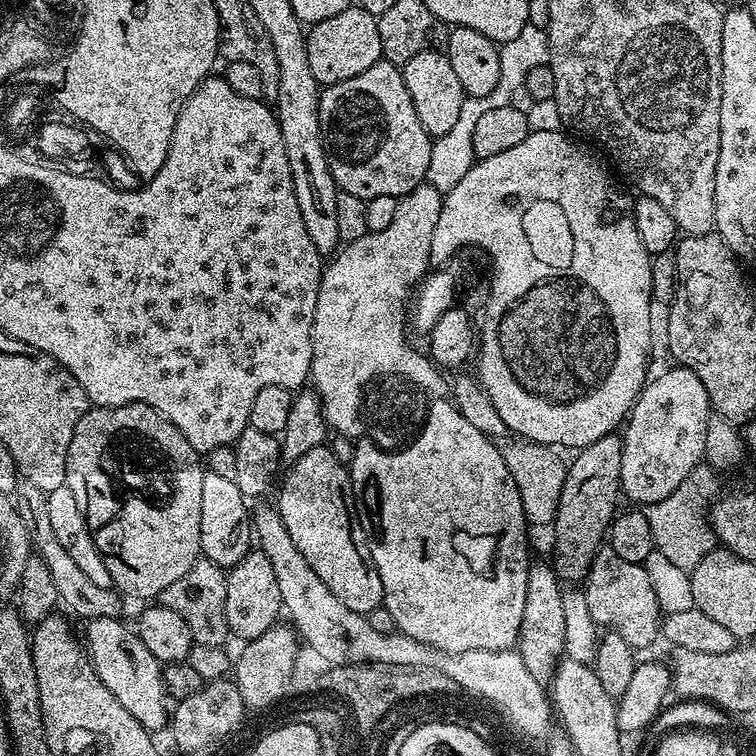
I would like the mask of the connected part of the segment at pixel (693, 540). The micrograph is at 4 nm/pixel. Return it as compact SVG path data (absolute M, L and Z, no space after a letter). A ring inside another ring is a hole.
M702 462L686 476L673 494L643 509L650 532L654 535L655 551L687 572L696 568L698 562L716 546L715 532L708 517L713 498L717 495L715 476L718 476L715 468Z

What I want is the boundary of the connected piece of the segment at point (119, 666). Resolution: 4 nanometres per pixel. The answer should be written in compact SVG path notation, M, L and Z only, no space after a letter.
M111 616L87 621L88 629L83 639L86 641L88 658L98 678L106 682L110 694L114 694L114 698L118 698L118 702L122 702L122 706L126 706L126 710L138 718L143 728L156 734L159 728L167 729L170 724L170 695L164 684L164 668L154 654L146 650L139 635L122 621Z

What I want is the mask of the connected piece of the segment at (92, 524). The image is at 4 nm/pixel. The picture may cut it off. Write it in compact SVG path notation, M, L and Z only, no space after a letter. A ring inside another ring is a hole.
M127 404L117 408L92 406L89 407L86 414L82 414L78 426L74 426L74 438L70 438L70 450L66 454L64 482L74 494L74 498L78 498L78 502L84 505L84 517L88 523L88 529L92 531L94 542L98 546L107 568L110 569L110 578L117 593L123 594L125 597L127 597L126 595L137 596L140 600L148 600L151 596L152 599L159 598L162 590L166 590L166 586L171 586L178 578L182 578L182 574L186 574L186 570L190 570L190 566L194 566L194 562L201 559L202 478L205 471L201 453L196 452L194 446L190 446L190 442L186 442L182 430L178 430L178 426L174 426L174 422L170 422L162 413L150 406L145 404Z

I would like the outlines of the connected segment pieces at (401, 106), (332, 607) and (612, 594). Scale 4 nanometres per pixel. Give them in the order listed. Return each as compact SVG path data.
M381 58L377 64L370 66L370 70L362 70L362 74L354 74L354 78L346 78L346 82L329 84L320 94L320 125L324 136L324 148L328 151L328 161L330 170L334 174L334 182L342 192L349 192L365 202L370 198L382 198L383 196L402 197L407 192L414 191L419 184L425 183L430 166L430 154L432 153L433 137L428 135L428 131L418 120L418 110L414 110L414 102L410 98L410 90L406 90L404 73L397 65L391 64L389 60Z
M260 504L256 508L255 505L251 509L250 519L259 551L264 552L266 558L270 558L270 566L274 566L280 603L286 616L292 619L291 627L305 645L308 643L325 660L325 665L346 665L349 661L379 662L383 665L395 665L397 669L407 669L409 666L423 669L436 664L438 653L435 648L428 648L399 630L385 636L378 634L378 630L370 626L365 613L342 606L342 602L338 602L338 598L330 594L326 582L322 582L322 578L314 574L310 562L302 558L298 546L294 546L290 530L286 530L280 517L279 507L272 505L271 508L268 504Z
M611 546L601 547L588 567L582 591L597 629L617 632L633 650L641 650L654 643L656 636L658 640L662 632L662 613L654 586L650 586L650 574L646 574L643 564L618 558Z

